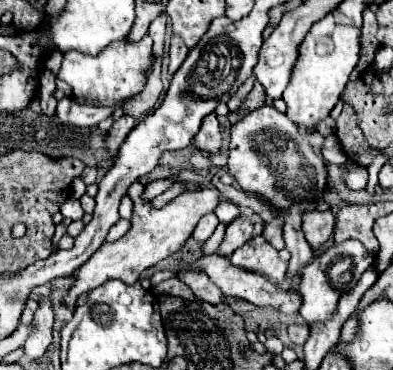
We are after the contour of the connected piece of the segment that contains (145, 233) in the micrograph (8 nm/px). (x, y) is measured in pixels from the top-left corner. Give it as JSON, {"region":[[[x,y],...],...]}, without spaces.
{"region":[[[140,181],[132,183],[128,189],[128,195],[134,201],[134,213],[132,213],[132,227],[130,231],[114,241],[114,243],[104,243],[90,259],[88,263],[84,263],[78,271],[76,271],[76,283],[74,287],[68,291],[66,295],[66,307],[74,309],[78,297],[86,291],[92,291],[94,287],[112,281],[112,279],[122,279],[124,283],[134,283],[138,279],[138,275],[156,265],[158,261],[174,255],[176,251],[182,249],[182,245],[188,241],[188,237],[192,235],[196,223],[200,221],[202,215],[214,213],[214,209],[218,207],[220,201],[226,201],[222,197],[222,193],[218,189],[198,189],[198,191],[188,191],[178,195],[176,199],[172,199],[166,207],[162,209],[152,209],[152,205],[140,199],[140,195],[144,193],[144,187]]]}

